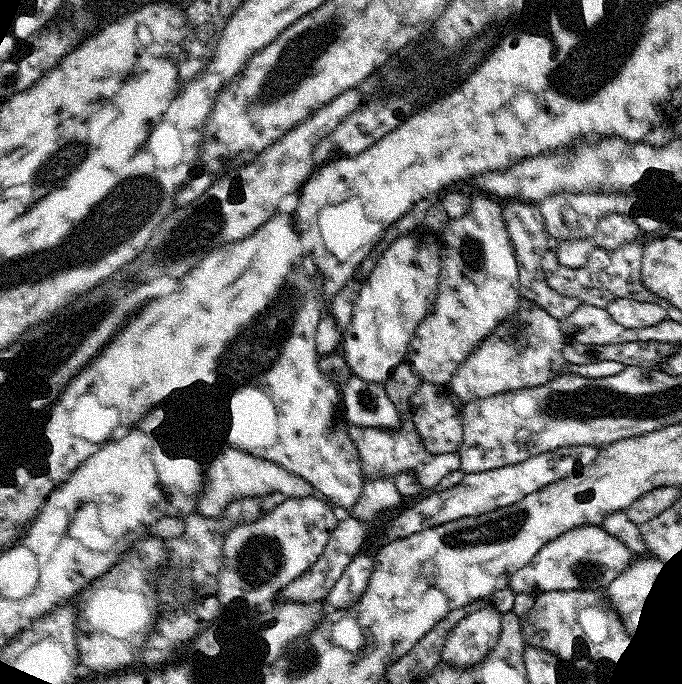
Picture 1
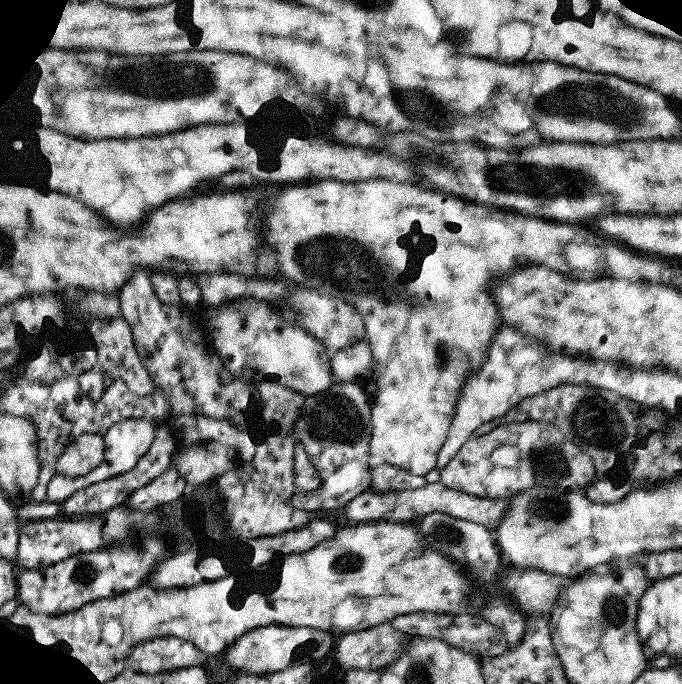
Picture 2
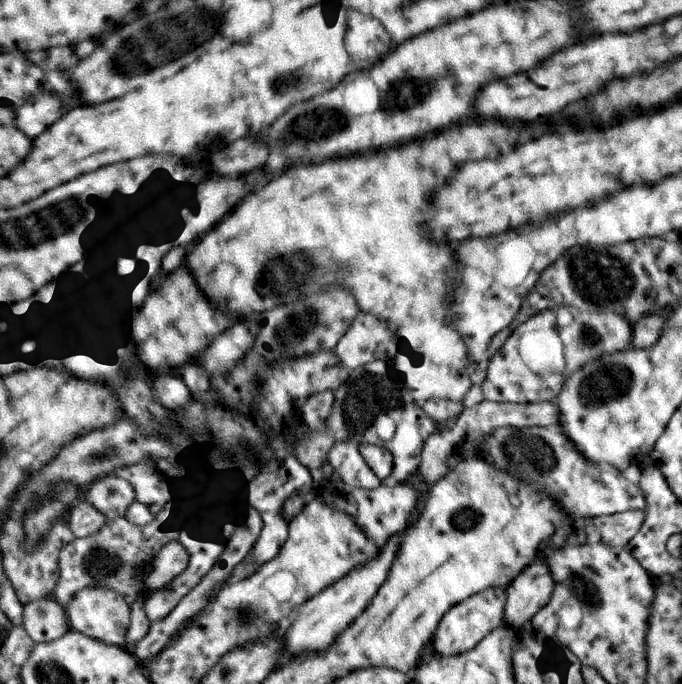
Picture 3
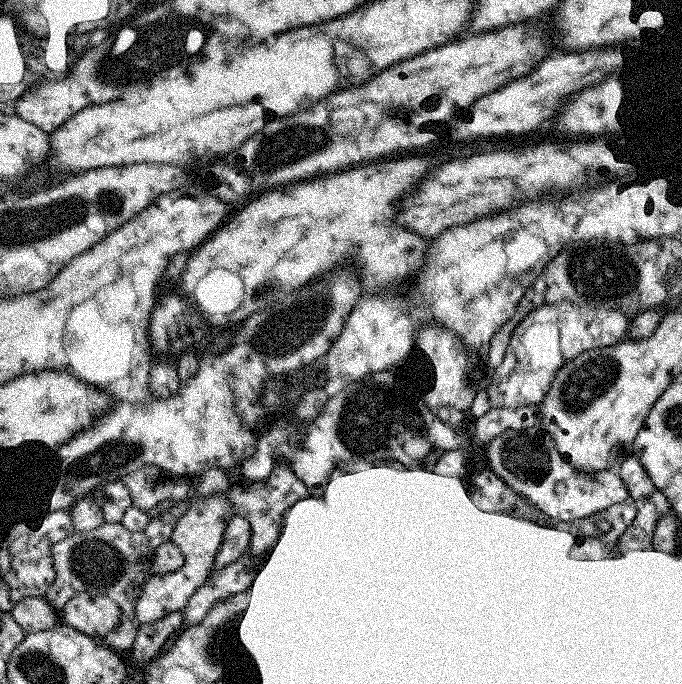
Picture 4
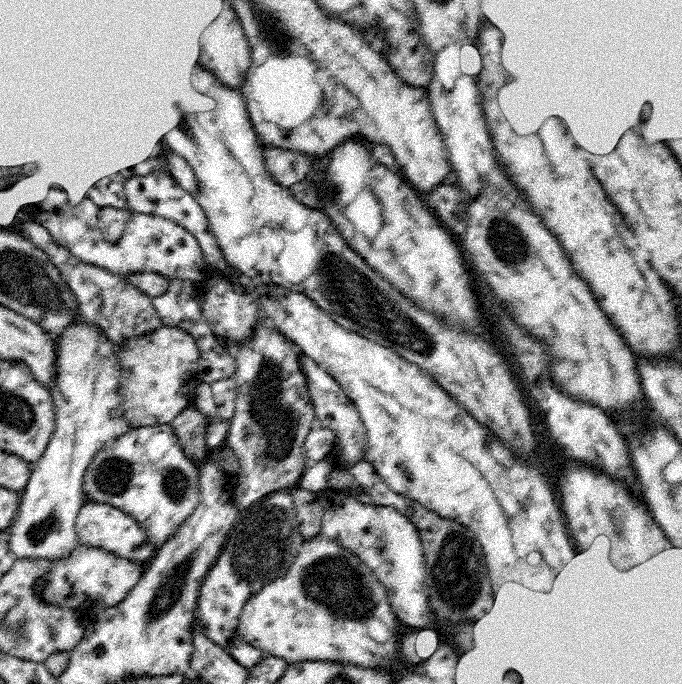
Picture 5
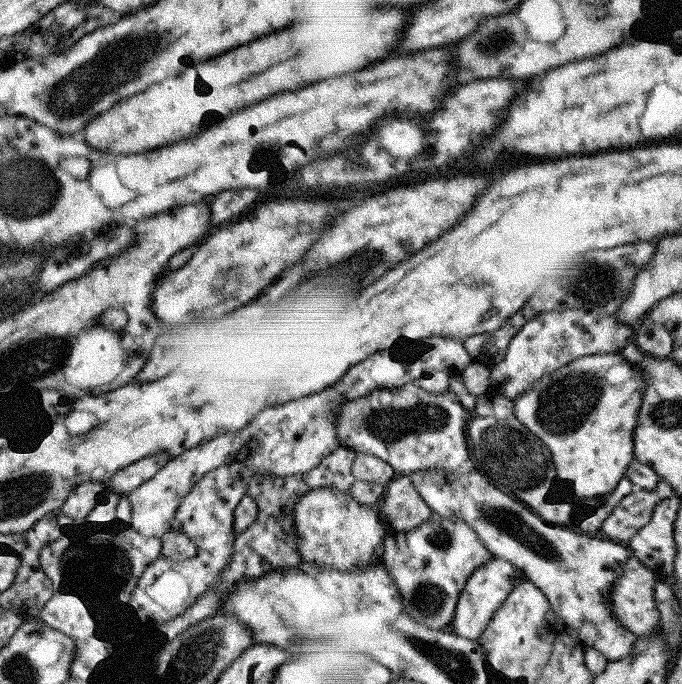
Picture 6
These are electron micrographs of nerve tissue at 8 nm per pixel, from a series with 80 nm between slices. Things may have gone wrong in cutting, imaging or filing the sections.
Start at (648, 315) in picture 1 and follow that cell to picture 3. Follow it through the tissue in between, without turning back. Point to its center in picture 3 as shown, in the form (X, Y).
(172, 562)

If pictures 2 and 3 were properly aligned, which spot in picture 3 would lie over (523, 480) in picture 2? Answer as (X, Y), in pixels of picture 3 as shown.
(569, 368)

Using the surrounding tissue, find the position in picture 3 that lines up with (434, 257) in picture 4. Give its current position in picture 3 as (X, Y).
(436, 272)

